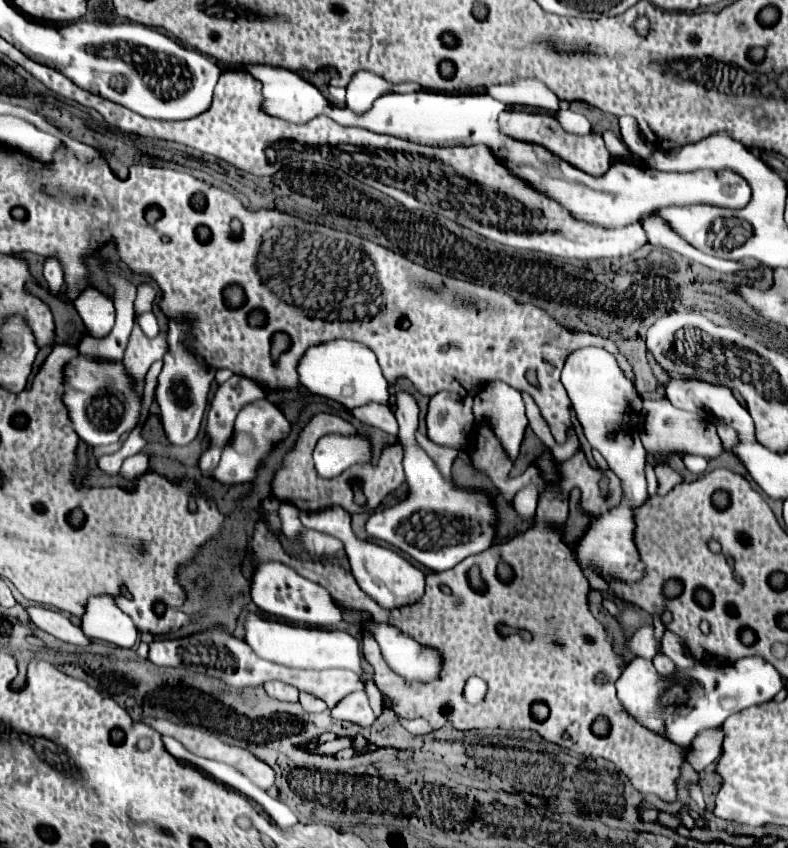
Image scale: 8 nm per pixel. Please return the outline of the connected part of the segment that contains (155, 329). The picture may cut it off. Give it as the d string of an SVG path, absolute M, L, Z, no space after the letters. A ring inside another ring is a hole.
M143 312L143 314L139 314L139 316L137 316L137 324L141 326L141 330L143 330L143 334L145 334L147 338L155 338L155 336L159 334L159 326L157 326L157 320L155 320L153 312Z

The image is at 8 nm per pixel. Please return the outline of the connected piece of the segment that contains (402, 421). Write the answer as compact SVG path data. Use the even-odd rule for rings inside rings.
M401 390L395 394L395 418L399 422L399 442L403 444L405 458L403 468L405 480L409 484L407 500L372 513L365 524L369 537L385 542L401 552L409 554L419 564L441 572L459 564L471 554L479 554L491 546L495 534L495 510L485 494L463 492L455 484L445 482L433 460L415 442L417 414L419 406L413 394ZM417 498L417 512L413 512L413 502ZM403 532L403 536L395 536Z

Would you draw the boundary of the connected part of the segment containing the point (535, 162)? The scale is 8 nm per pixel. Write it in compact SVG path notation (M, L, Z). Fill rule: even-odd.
M493 132L489 138L471 138L471 144L485 144L501 162L503 166L517 176L519 180L527 182L535 192L555 200L561 208L565 208L575 220L585 222L589 226L599 226L605 230L617 230L617 228L625 228L645 216L649 216L649 212L663 208L663 206L687 206L687 204L711 204L711 206L721 206L721 208L743 208L747 206L749 198L751 198L751 188L747 184L747 180L743 180L737 172L733 170L695 170L695 172L661 172L649 166L635 166L631 162L613 162L611 168L601 174L601 176L591 176L585 174L581 170L577 170L575 166L571 166L569 162L563 162L559 156L551 154L549 150L545 150L539 144L531 144L531 142L523 142L523 140L515 140L503 132Z

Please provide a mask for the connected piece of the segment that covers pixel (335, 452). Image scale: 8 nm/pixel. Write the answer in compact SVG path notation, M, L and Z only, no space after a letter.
M361 432L357 436L327 434L319 438L313 451L317 473L325 479L335 478L349 466L367 462L369 458L371 458L371 444L369 438Z

